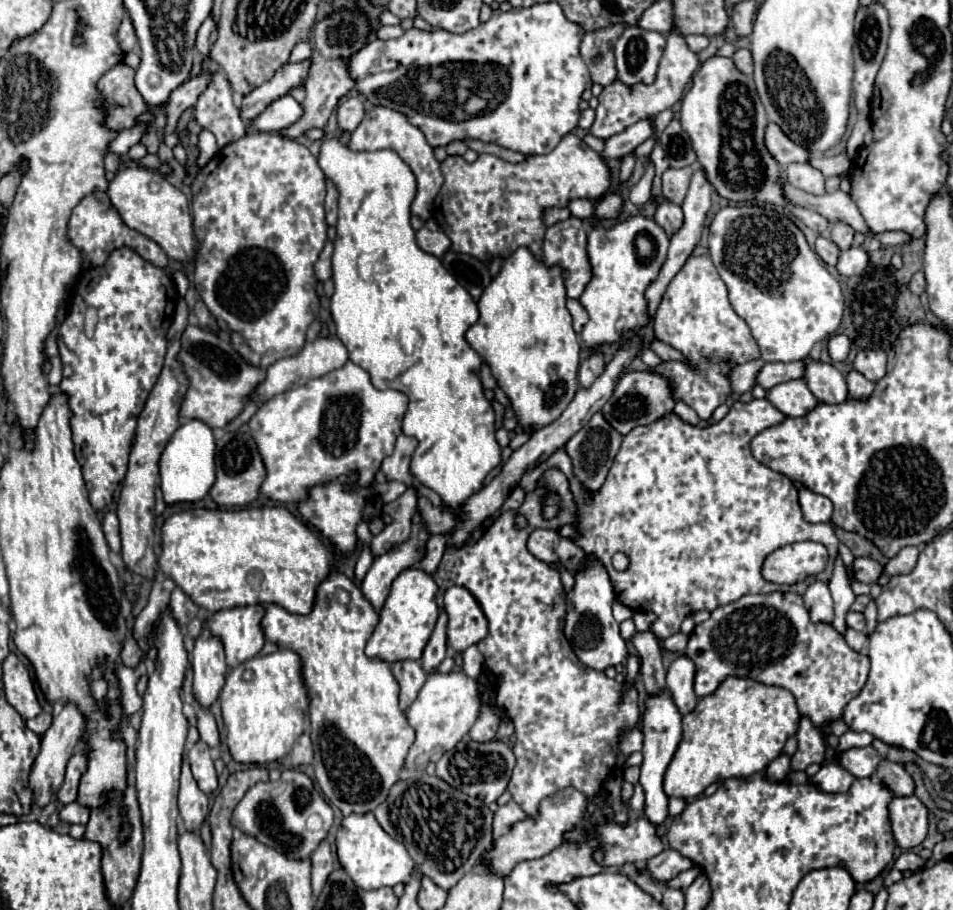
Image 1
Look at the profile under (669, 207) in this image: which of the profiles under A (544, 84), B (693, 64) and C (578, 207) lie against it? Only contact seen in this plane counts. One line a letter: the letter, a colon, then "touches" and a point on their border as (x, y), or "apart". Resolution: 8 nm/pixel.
A: apart
B: apart
C: apart

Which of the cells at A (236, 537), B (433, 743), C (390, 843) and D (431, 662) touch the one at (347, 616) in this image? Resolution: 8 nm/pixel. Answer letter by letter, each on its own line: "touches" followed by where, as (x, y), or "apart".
A: touches (312, 606)
B: touches (414, 739)
C: touches (357, 814)
D: apart

